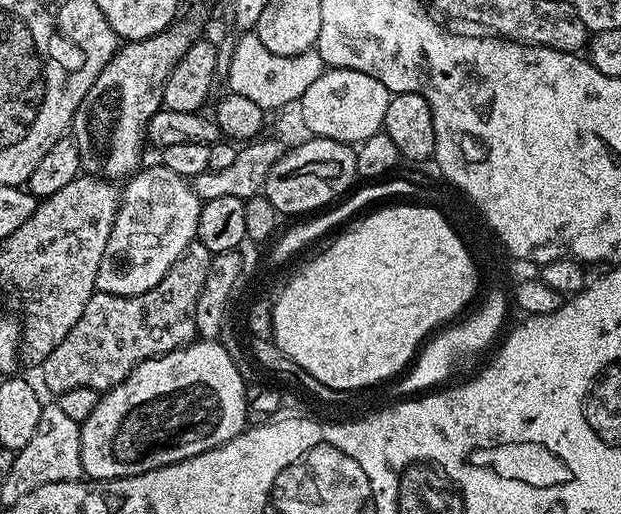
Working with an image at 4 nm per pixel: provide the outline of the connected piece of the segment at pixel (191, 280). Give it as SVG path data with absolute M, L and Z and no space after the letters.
M195 239L170 266L166 278L146 294L115 296L96 291L86 302L82 318L74 322L74 330L44 359L45 386L53 394L74 390L74 386L90 386L103 394L124 381L142 361L192 343L197 339L194 310L198 310L198 294L202 294L206 274L210 274L213 255Z

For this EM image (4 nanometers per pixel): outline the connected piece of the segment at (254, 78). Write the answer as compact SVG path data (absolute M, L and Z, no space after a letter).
M241 35L237 39L234 58L228 67L227 91L234 94L252 92L253 102L280 100L284 104L284 92L296 92L300 96L306 94L306 90L310 90L312 80L326 71L326 65L322 62L319 52L315 50L303 52L297 56L274 54L274 58L281 58L280 60L268 60L269 55L270 50L266 50L262 46L262 42L256 40L255 35Z

